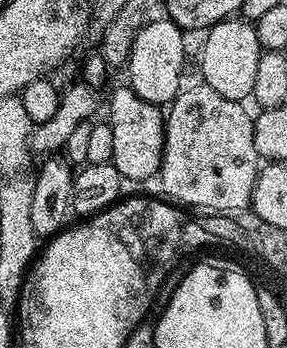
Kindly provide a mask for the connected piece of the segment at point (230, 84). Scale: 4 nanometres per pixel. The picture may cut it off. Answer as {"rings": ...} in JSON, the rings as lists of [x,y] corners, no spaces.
{"rings":[[[228,18],[206,29],[203,49],[199,52],[199,72],[202,83],[209,85],[221,98],[246,101],[257,79],[257,62],[261,55],[254,23],[246,18]]]}

